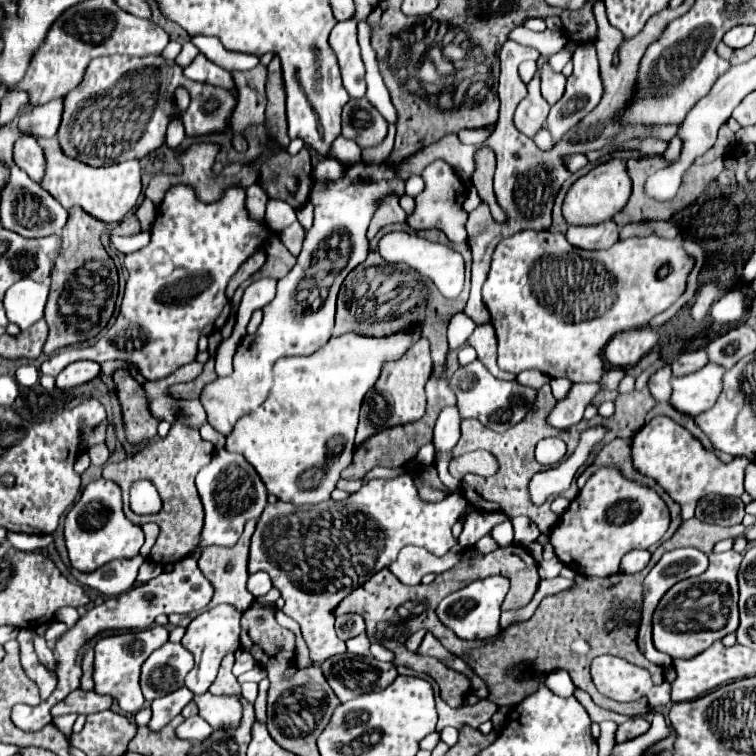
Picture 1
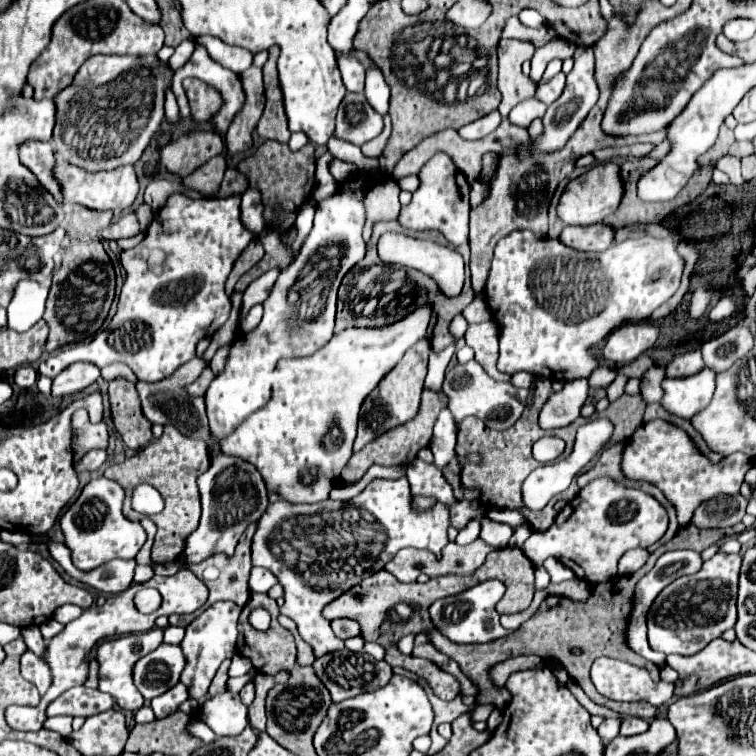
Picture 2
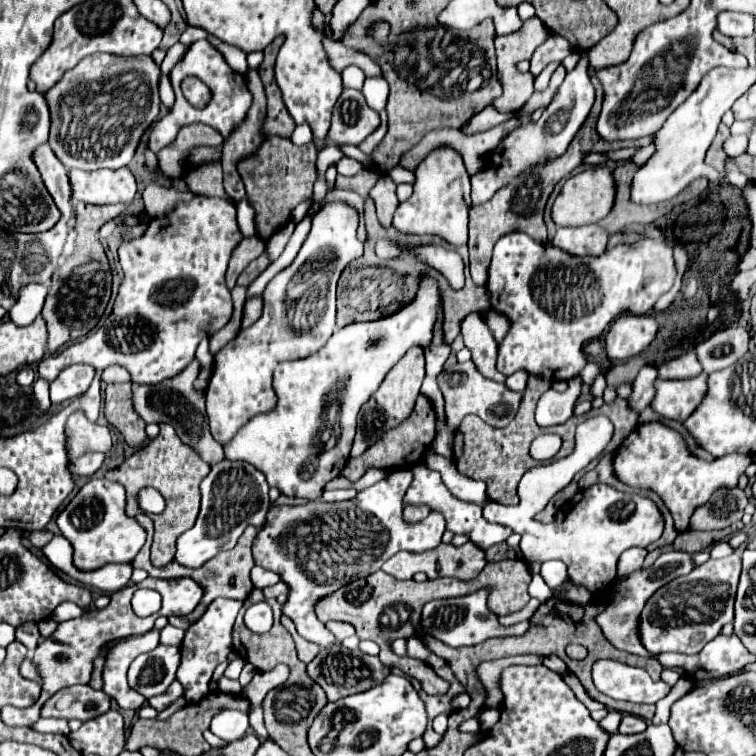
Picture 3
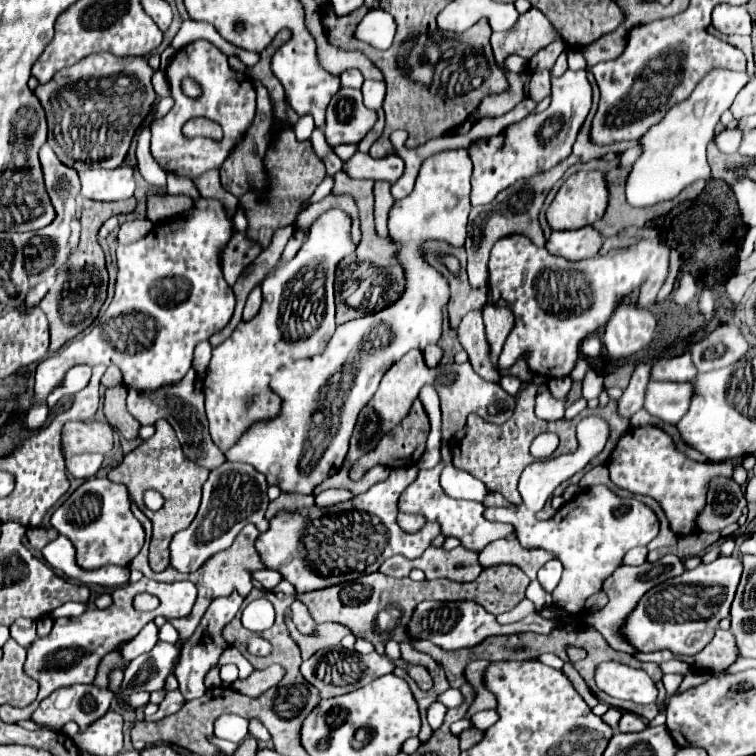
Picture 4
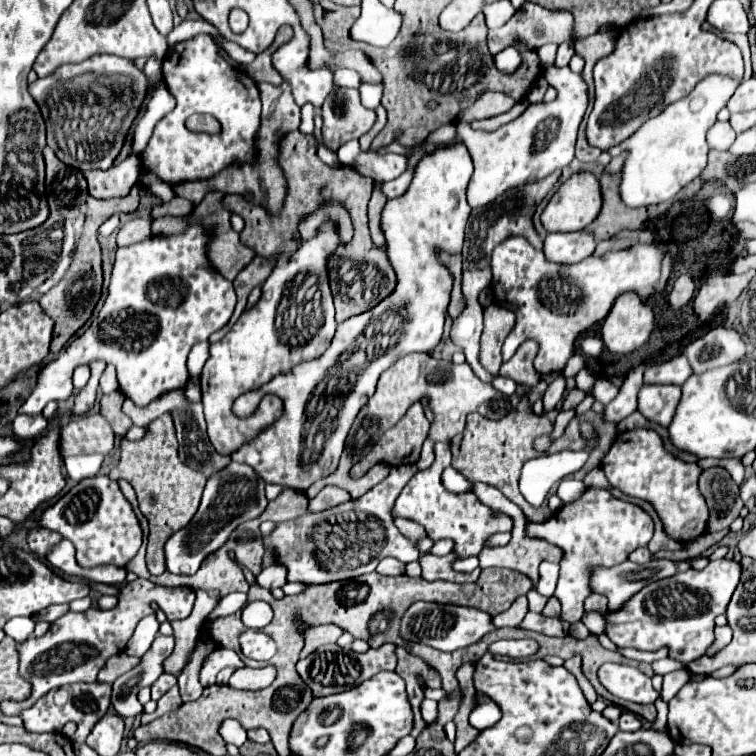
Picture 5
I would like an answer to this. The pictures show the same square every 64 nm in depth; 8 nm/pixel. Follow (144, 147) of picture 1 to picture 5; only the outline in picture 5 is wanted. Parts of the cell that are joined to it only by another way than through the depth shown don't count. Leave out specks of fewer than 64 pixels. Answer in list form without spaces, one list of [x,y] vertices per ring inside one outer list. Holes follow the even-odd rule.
[[[90,58],[86,64],[60,66],[50,76],[28,84],[28,92],[46,122],[48,146],[66,166],[74,166],[82,172],[94,168],[106,170],[114,162],[148,92],[142,70],[130,60],[126,76],[118,70],[104,70],[96,60],[98,58]]]

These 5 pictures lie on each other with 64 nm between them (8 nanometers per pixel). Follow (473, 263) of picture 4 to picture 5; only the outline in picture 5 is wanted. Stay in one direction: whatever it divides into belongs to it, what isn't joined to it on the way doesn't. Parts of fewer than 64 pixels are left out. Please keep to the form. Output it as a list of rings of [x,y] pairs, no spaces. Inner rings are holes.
[[[556,172],[544,182],[540,180],[534,184],[526,184],[522,188],[512,188],[510,192],[504,192],[502,196],[498,196],[496,202],[472,210],[470,220],[468,220],[468,228],[466,228],[464,250],[462,250],[462,294],[466,300],[466,308],[478,304],[480,292],[492,284],[490,256],[492,256],[492,250],[502,240],[506,240],[508,236],[524,236],[536,250],[542,248],[542,240],[538,238],[538,234],[532,226],[532,214],[534,214],[536,204],[554,186],[554,182],[556,182]]]

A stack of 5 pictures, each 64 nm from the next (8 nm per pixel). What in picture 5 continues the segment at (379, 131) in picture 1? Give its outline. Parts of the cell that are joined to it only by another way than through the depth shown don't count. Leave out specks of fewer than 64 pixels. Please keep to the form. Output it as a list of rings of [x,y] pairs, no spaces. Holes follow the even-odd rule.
[[[334,88],[324,100],[320,114],[324,120],[322,142],[332,152],[348,140],[366,134],[376,122],[376,112],[364,108],[358,90],[352,88]]]

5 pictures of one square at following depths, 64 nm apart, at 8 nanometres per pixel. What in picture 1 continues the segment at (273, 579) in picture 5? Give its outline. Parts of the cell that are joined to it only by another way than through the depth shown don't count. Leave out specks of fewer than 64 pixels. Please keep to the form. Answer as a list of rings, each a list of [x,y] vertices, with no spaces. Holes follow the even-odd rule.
[[[262,570],[256,572],[256,574],[252,574],[250,580],[248,580],[248,592],[254,594],[256,598],[268,594],[270,588],[272,588],[272,580],[270,580],[270,576],[268,576],[266,572],[262,572]]]

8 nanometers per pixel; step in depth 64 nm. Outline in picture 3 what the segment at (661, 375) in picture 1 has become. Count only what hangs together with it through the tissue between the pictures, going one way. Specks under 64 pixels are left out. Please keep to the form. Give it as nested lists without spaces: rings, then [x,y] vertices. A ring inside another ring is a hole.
[[[648,364],[648,366],[640,368],[638,376],[632,382],[632,394],[628,396],[630,410],[642,412],[650,404],[650,400],[654,396],[654,380],[656,380],[656,376],[658,374],[656,374],[656,368],[654,366]]]

